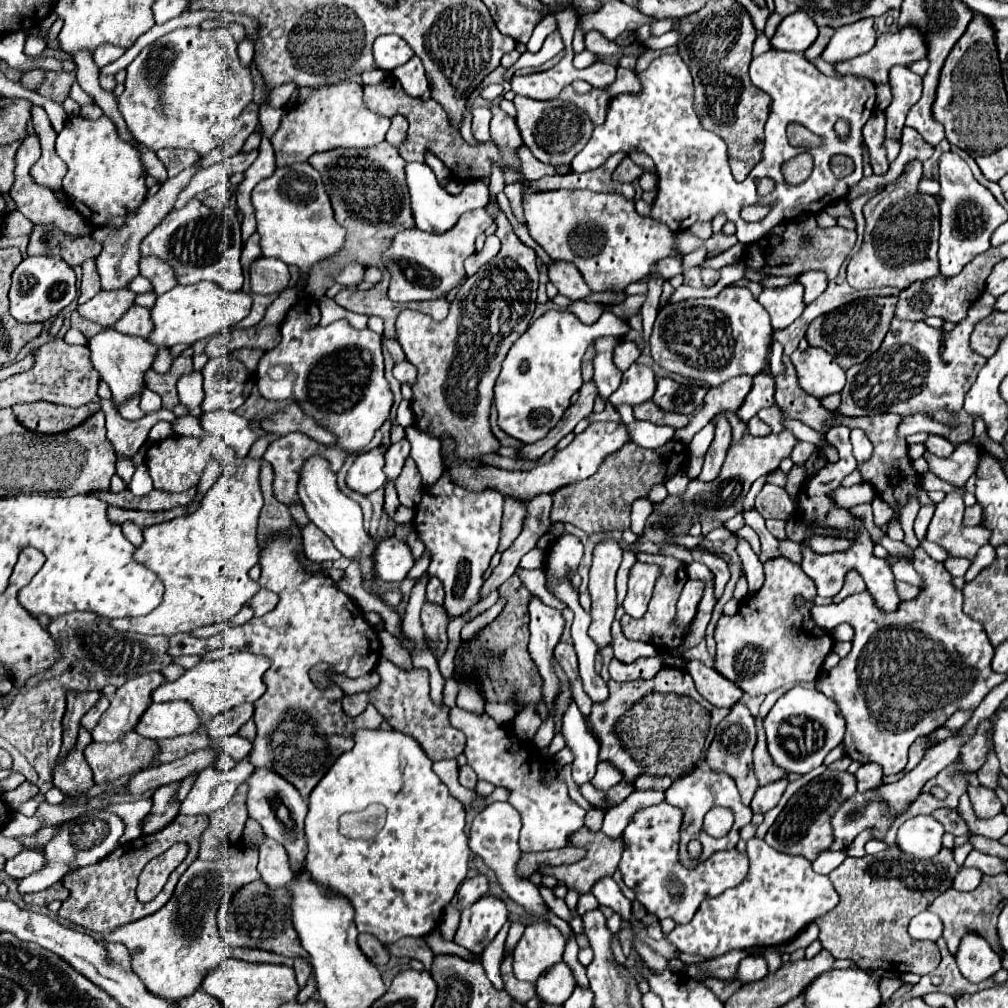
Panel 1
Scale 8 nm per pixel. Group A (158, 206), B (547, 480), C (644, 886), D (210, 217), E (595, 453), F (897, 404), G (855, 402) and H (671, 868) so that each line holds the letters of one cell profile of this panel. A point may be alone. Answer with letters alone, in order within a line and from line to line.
A
B E
C H
D
F G

